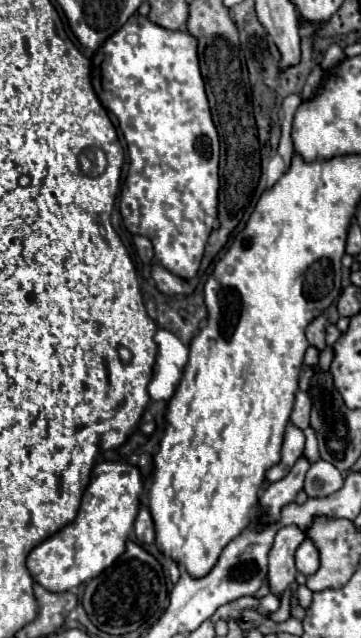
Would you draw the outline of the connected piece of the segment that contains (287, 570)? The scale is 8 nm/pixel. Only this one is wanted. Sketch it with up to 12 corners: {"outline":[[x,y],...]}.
{"outline":[[304,531],[276,533],[270,551],[270,593],[280,597],[296,581],[294,553]]}

